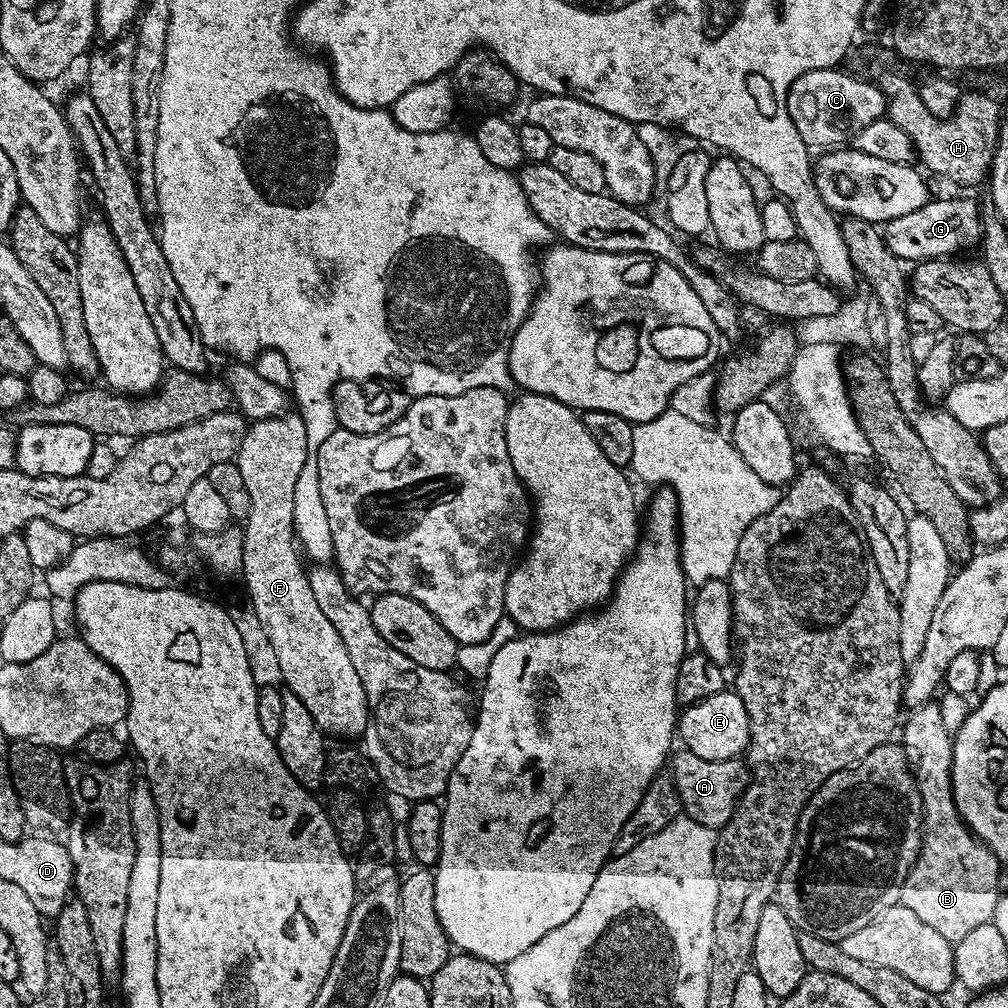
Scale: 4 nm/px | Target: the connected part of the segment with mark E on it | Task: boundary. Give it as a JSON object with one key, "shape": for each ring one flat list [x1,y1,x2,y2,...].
{"shape":[[725,690,718,694,710,694,697,704,689,704,678,716,678,740,687,751,698,754,698,758,710,758,711,760,734,760,743,757,748,750,750,742,750,720,746,714,746,706,742,698,734,690]]}

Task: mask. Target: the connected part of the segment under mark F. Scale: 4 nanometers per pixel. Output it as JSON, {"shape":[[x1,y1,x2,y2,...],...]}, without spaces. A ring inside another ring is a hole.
{"shape":[[287,412,270,419,253,421,243,436,242,446,236,452,235,464,241,471,246,490,250,493,250,514,242,526,242,568,246,592,254,608,254,616,260,630,270,644,281,678,287,691,297,694,306,710,313,715,320,730,327,735,342,738,361,737,369,724,369,706,362,680,354,668,354,662,326,614,319,609,310,587,308,571,300,555,293,526,294,493,298,477,302,474,306,458,310,454,306,424,298,412]]}

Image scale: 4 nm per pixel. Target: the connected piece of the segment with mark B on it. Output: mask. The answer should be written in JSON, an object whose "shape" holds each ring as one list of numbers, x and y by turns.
{"shape":[[929,702,911,709,907,713,906,719,902,724,902,732,904,728,904,740,902,739,902,747,906,755,908,755,908,763,912,766,912,775,916,778,916,785,918,786,918,794,922,794,922,810,924,811,924,834,920,837,920,853,918,858,914,862,914,866,910,870,910,874,906,878,906,882,902,886,900,891,900,903,906,906,906,910,912,911,914,914,918,914,918,918,922,918,922,922,926,922,934,930,938,930,938,934,942,934,942,938,957,942,958,940,966,937,966,934,970,930,977,929,978,926,982,926,983,923,992,922,992,915,994,914,994,906,998,902,1001,890,998,886,999,874,1002,871,1002,865,999,860,996,859,994,853,988,849,986,844,976,839,972,835,971,830,968,829,963,818,960,816,960,812,956,809,956,803,954,802,954,794,952,793,952,737,953,733,946,726,946,722,942,722,942,710,939,703]]}

